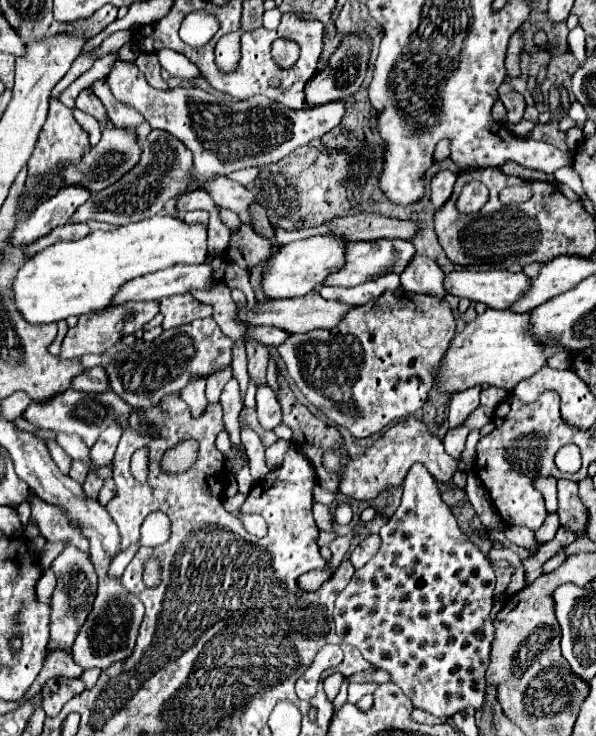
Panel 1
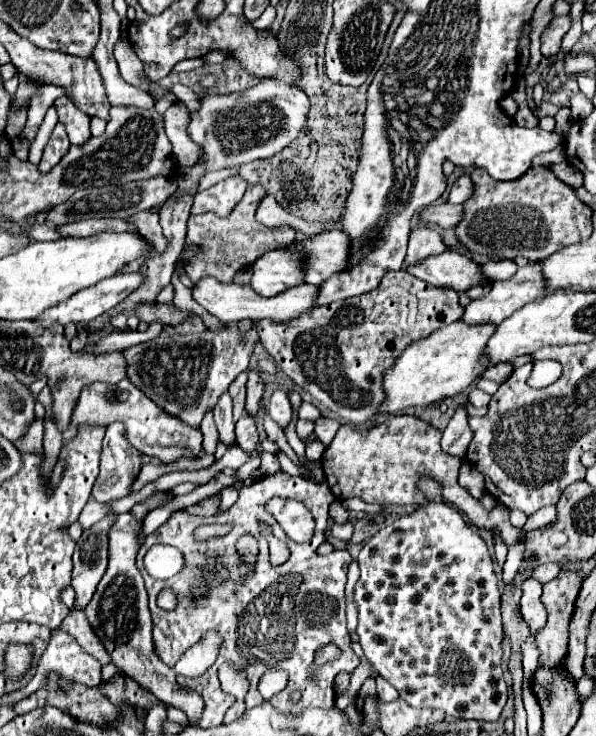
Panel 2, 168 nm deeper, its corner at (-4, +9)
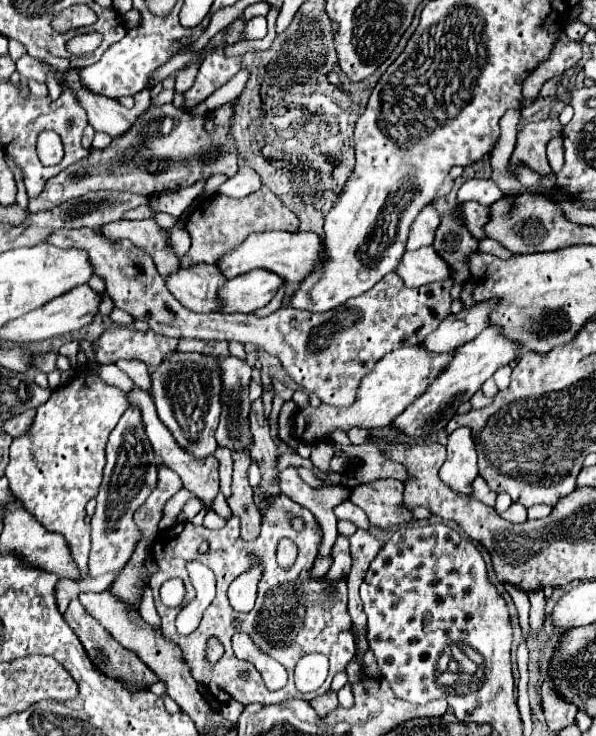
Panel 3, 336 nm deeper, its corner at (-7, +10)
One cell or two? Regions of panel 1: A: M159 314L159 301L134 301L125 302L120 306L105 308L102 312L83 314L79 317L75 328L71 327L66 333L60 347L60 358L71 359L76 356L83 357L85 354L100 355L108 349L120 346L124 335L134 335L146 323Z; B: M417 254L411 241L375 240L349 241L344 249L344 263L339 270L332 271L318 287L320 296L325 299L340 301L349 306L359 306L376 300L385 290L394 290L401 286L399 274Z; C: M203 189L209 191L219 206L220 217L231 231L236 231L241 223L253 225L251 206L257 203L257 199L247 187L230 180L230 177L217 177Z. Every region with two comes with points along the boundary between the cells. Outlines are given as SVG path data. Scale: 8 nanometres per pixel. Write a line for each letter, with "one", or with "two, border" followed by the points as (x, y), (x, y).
A: one
B: two, border (398, 275), (392, 270), (352, 286), (322, 286)
C: two, border (219, 208), (229, 209), (241, 222)

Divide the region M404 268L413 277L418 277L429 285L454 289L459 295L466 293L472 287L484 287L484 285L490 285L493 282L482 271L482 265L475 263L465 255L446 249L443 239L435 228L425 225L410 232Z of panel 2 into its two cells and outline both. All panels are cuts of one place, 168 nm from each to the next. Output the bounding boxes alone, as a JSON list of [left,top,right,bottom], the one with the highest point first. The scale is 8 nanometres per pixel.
[[405,225,446,266],[404,249,493,295]]

